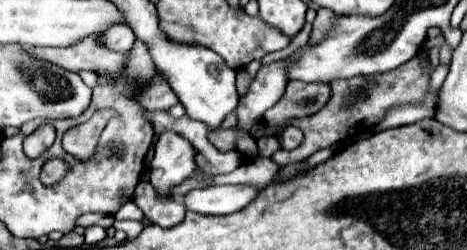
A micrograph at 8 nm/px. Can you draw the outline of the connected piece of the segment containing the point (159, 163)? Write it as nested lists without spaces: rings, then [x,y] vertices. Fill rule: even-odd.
[[[173,131],[160,134],[158,150],[150,164],[150,182],[162,196],[170,196],[168,190],[192,176],[196,168],[196,148]]]

